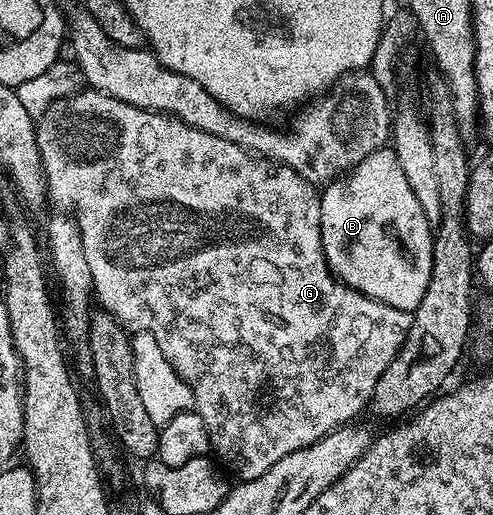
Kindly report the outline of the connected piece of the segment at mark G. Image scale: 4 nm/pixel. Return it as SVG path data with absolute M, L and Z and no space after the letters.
M90 89L78 91L77 94L71 95L68 99L59 99L56 103L50 103L46 111L38 116L35 124L35 141L39 150L39 156L43 162L43 172L47 178L45 194L48 200L52 204L56 203L59 206L56 208L66 209L68 212L73 213L75 224L79 226L83 234L85 261L89 261L91 289L98 306L102 310L108 311L122 327L127 328L128 332L144 331L145 333L153 333L153 341L157 341L158 347L161 348L161 353L165 353L165 361L169 361L169 365L181 377L181 381L185 381L185 385L189 385L189 389L193 393L193 401L195 402L193 410L199 414L201 421L205 421L205 429L209 433L209 441L211 442L214 454L219 454L219 457L217 456L218 462L224 468L232 467L239 474L238 478L240 480L261 477L261 473L273 469L273 465L277 465L277 461L281 461L281 457L285 457L297 449L305 449L309 445L313 445L318 439L325 437L331 431L337 431L340 427L350 424L354 420L351 419L354 415L359 415L362 411L365 411L365 408L370 404L371 394L381 377L381 373L385 373L389 361L393 361L393 357L397 357L397 353L403 347L403 342L407 340L407 334L411 328L411 312L393 309L393 305L385 305L381 301L365 297L360 291L354 291L351 287L346 287L344 283L339 282L332 275L331 270L327 267L323 246L321 245L320 192L312 184L306 183L297 172L288 167L272 165L268 160L256 157L252 152L246 151L243 147L233 145L233 141L225 141L221 137L199 131L196 127L190 127L187 123L182 123L180 119L170 118L158 111L146 111L137 105L129 105L125 101L117 101L117 97L109 97L105 93Z

